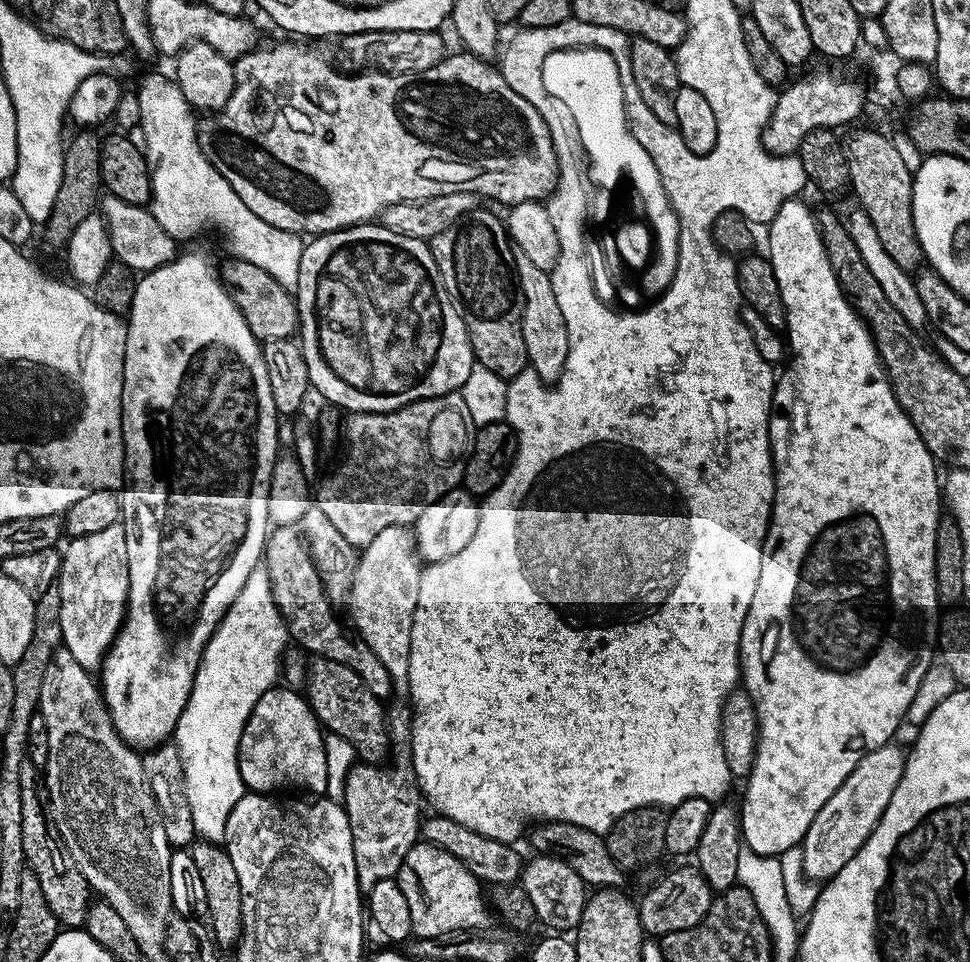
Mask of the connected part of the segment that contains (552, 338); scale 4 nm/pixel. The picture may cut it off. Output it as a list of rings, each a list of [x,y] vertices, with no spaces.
[[[516,252],[516,273],[520,289],[524,295],[524,317],[522,318],[522,339],[526,341],[526,354],[531,371],[540,375],[545,382],[555,382],[564,369],[568,353],[568,331],[566,318],[558,307],[558,298],[554,294],[552,277],[546,270],[538,270],[526,254]]]

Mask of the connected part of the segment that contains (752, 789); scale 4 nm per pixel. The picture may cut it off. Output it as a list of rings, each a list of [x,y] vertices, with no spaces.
[[[795,198],[784,202],[777,212],[777,216],[772,220],[772,223],[767,225],[766,232],[768,232],[768,249],[766,255],[768,261],[772,263],[774,270],[774,278],[778,278],[778,290],[782,294],[782,302],[784,309],[786,309],[786,318],[784,319],[786,325],[786,344],[790,349],[791,356],[787,361],[788,369],[784,373],[779,373],[776,381],[776,388],[772,391],[772,413],[770,414],[770,446],[772,447],[772,471],[776,478],[776,493],[772,499],[772,517],[768,519],[768,533],[764,539],[764,549],[762,550],[762,570],[758,574],[758,586],[754,586],[754,602],[750,602],[750,610],[746,614],[746,622],[742,626],[742,634],[740,635],[740,674],[742,677],[742,687],[752,699],[752,705],[756,711],[756,721],[758,722],[758,730],[760,736],[756,739],[756,757],[752,763],[752,768],[749,770],[746,777],[748,785],[744,788],[744,805],[739,805],[738,811],[740,814],[740,834],[743,843],[754,854],[759,856],[778,856],[791,847],[797,846],[803,841],[804,835],[810,830],[810,826],[814,822],[814,818],[818,814],[818,810],[822,810],[822,806],[826,806],[828,799],[836,793],[842,786],[842,782],[846,782],[846,778],[854,770],[854,766],[858,766],[858,762],[862,762],[862,758],[866,758],[866,754],[870,754],[874,750],[885,747],[893,739],[895,728],[898,726],[900,720],[905,719],[907,708],[914,699],[914,694],[918,691],[919,683],[922,682],[923,675],[926,674],[928,668],[934,664],[932,659],[934,653],[938,648],[938,605],[936,600],[936,584],[935,584],[935,534],[938,530],[939,520],[942,515],[942,480],[941,477],[936,477],[936,468],[938,469],[938,461],[932,457],[930,450],[926,450],[926,442],[922,442],[922,438],[918,434],[918,430],[914,430],[914,422],[910,422],[910,418],[902,410],[902,406],[898,402],[898,398],[894,394],[892,384],[888,380],[888,375],[884,373],[884,363],[880,360],[880,355],[876,349],[876,343],[872,341],[872,335],[868,332],[868,325],[865,320],[852,307],[852,301],[844,294],[844,289],[840,287],[838,278],[834,274],[834,270],[830,266],[830,258],[826,254],[826,246],[824,239],[820,236],[820,225],[818,223],[817,213],[811,212],[806,205],[803,204],[800,198]]]

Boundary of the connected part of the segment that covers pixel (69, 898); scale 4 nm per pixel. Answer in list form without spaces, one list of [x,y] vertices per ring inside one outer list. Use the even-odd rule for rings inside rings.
[[[27,759],[22,762],[18,782],[22,786],[22,850],[27,867],[38,878],[38,886],[42,886],[42,894],[46,894],[46,906],[50,906],[57,921],[68,930],[83,929],[90,903],[90,889],[62,834],[58,834],[58,822],[54,822],[54,810],[50,810],[48,781],[41,769],[35,768]]]

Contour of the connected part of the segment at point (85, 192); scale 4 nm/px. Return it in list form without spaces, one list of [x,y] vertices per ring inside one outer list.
[[[80,130],[77,136],[67,141],[64,150],[64,165],[62,166],[62,186],[58,186],[58,195],[54,198],[54,210],[50,210],[50,218],[42,226],[44,240],[52,248],[67,249],[70,234],[78,230],[88,216],[93,215],[94,207],[101,191],[100,182],[100,146],[101,137],[95,136],[95,131]]]

